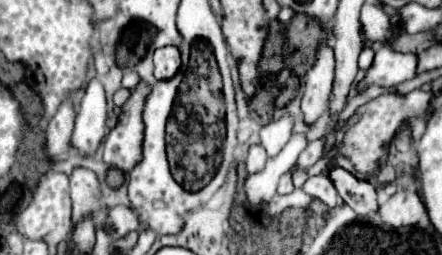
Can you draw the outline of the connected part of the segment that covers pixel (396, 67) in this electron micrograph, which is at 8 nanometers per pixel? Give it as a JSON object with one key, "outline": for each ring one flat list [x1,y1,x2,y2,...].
{"outline":[[384,47,384,49,376,51,374,63,366,71,366,79,360,85,360,89,364,89,366,85,372,85,372,83,376,83,380,87,396,87,402,81,412,79,414,71,416,71,416,55,394,53]]}

